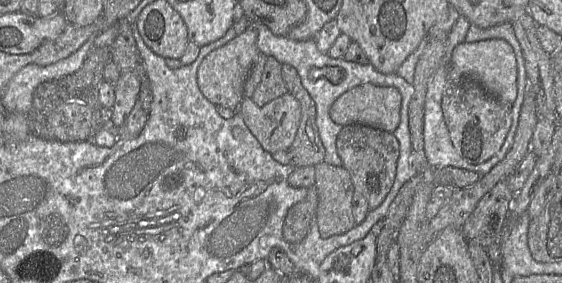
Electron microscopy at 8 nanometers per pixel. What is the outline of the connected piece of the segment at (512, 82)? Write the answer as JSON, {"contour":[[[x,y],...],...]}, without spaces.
{"contour":[[[501,39],[463,42],[452,53],[452,66],[463,76],[477,82],[486,92],[512,106],[517,97],[517,63],[512,47]]]}

